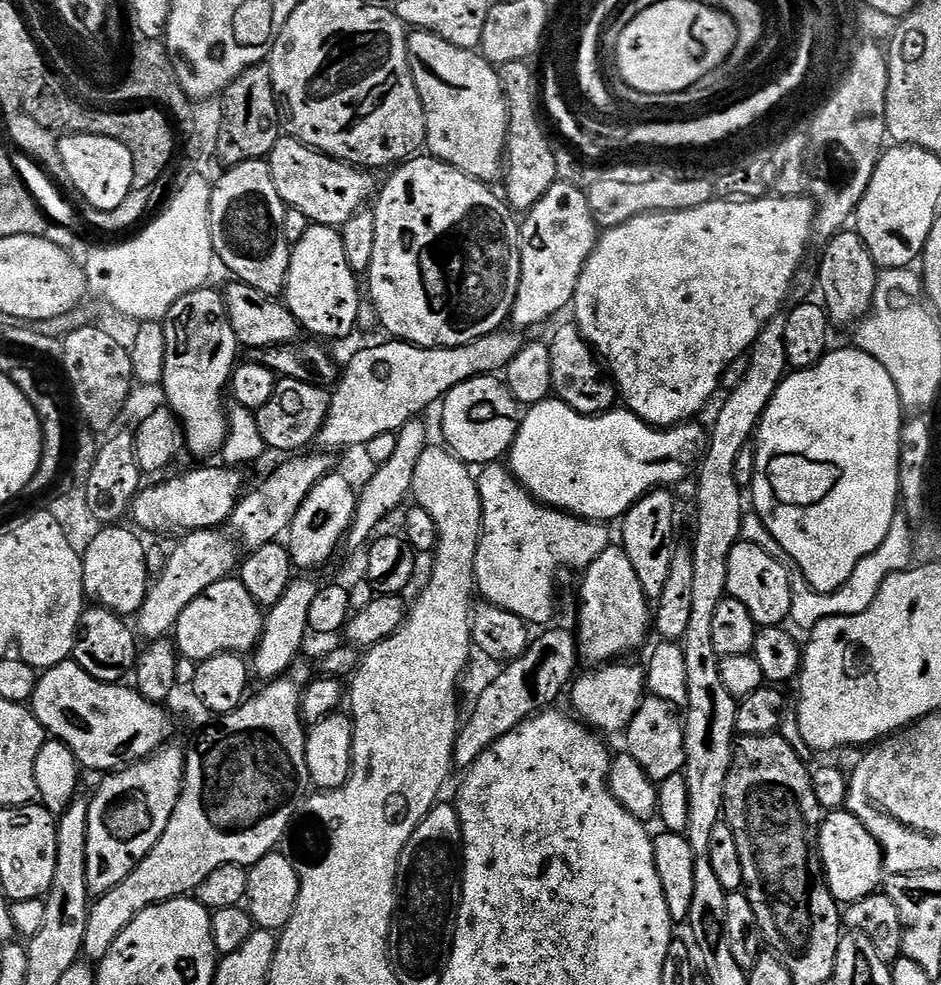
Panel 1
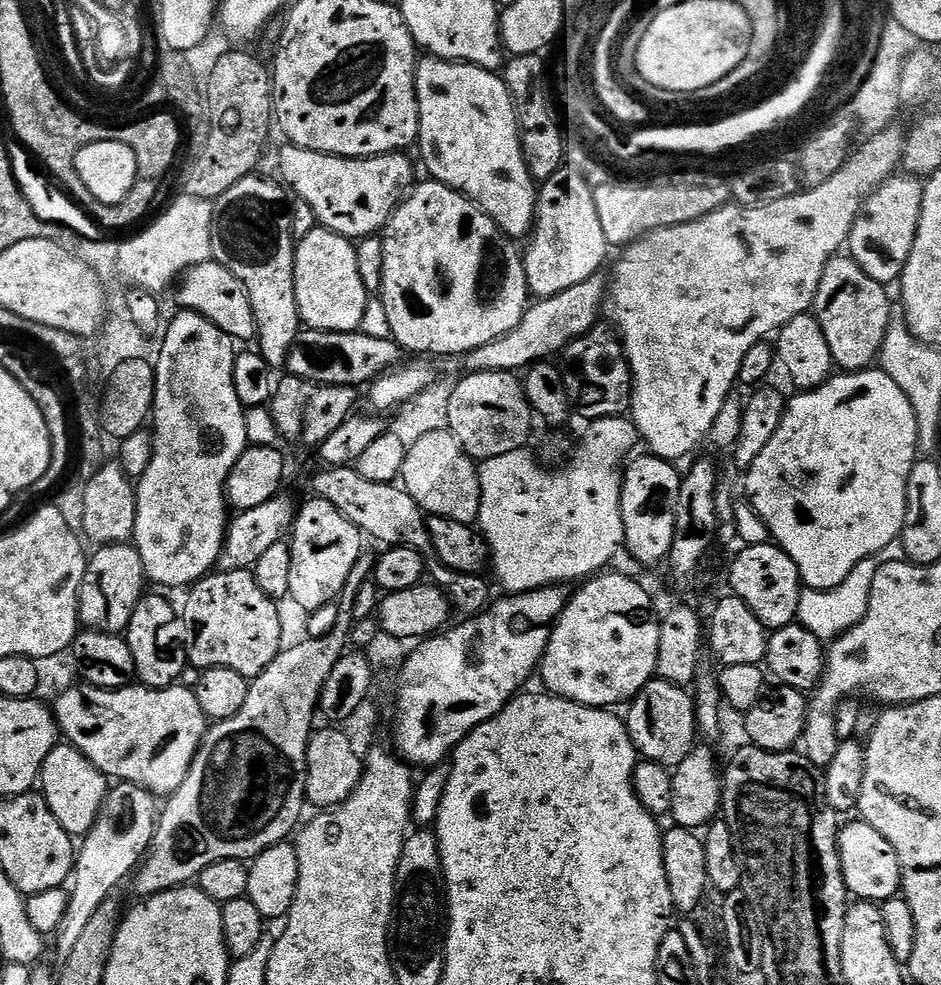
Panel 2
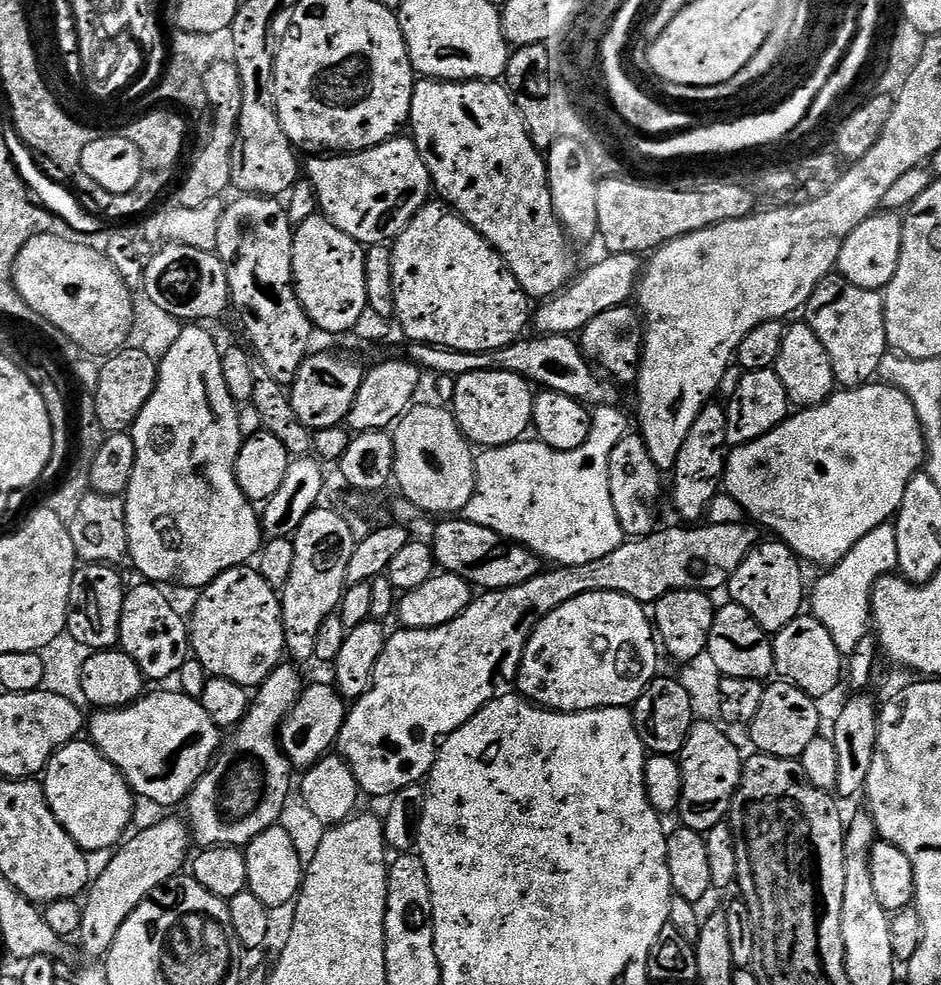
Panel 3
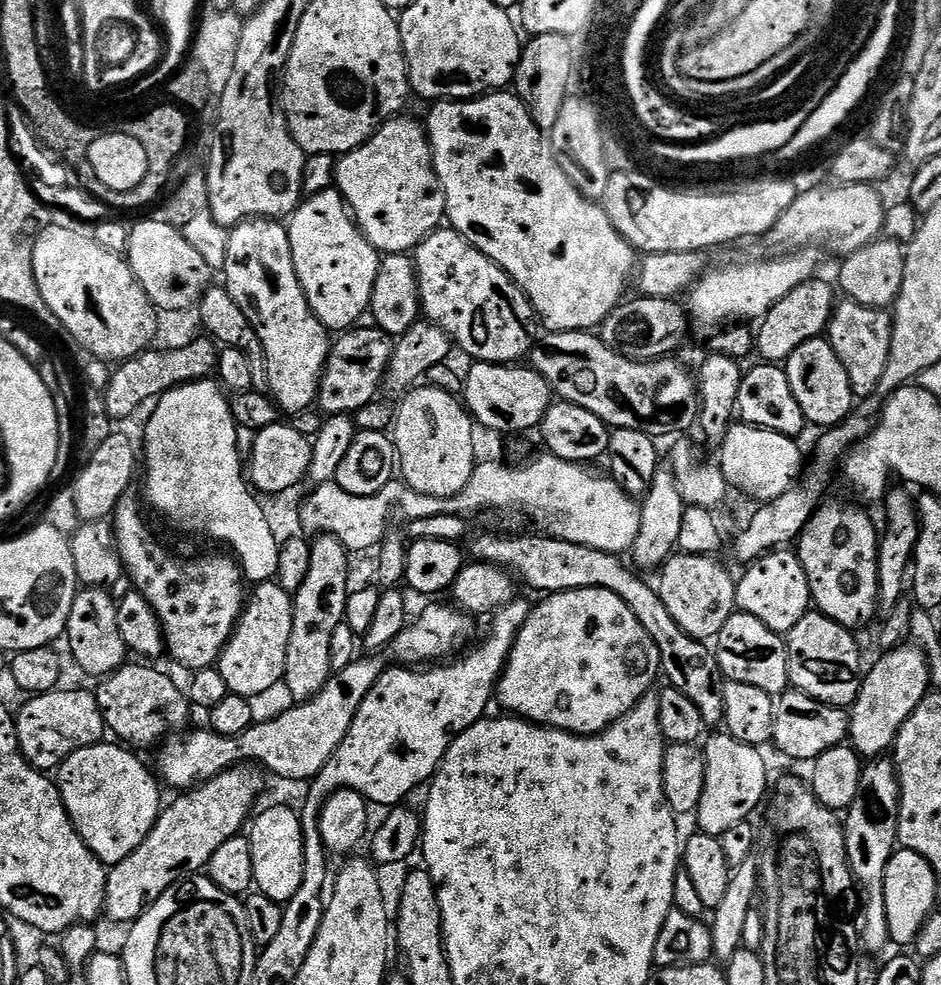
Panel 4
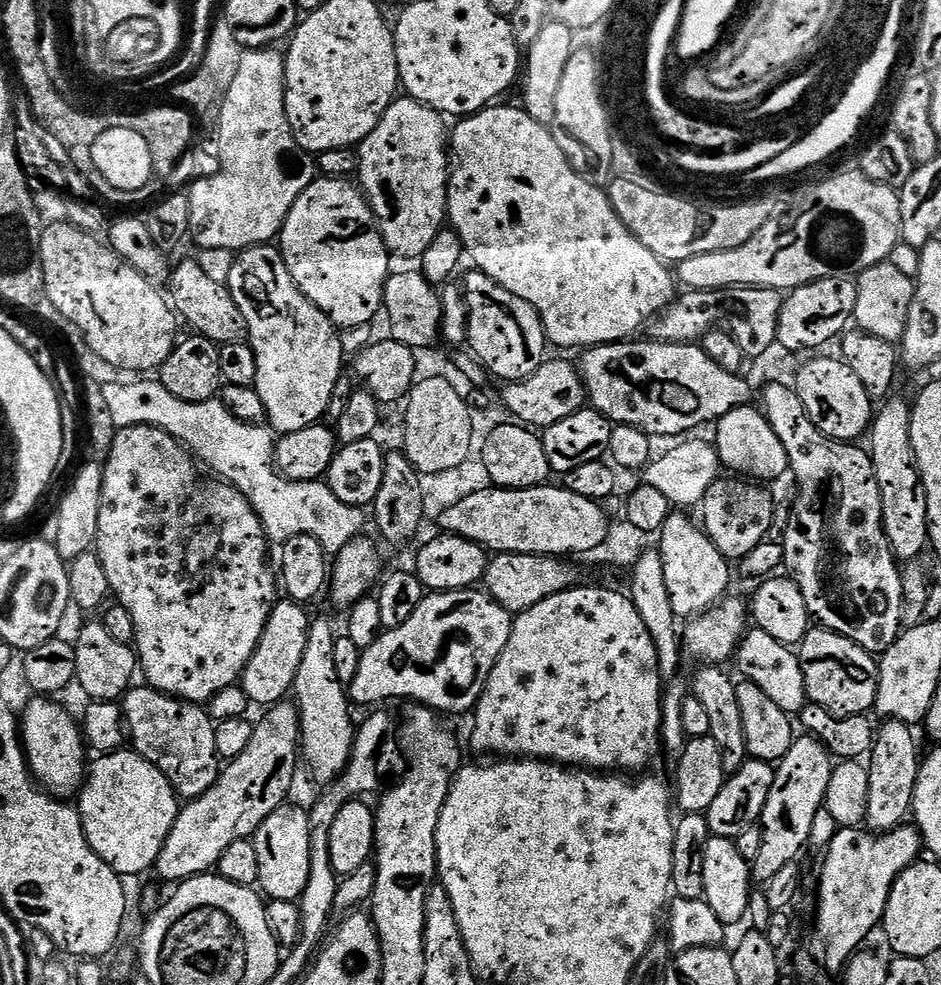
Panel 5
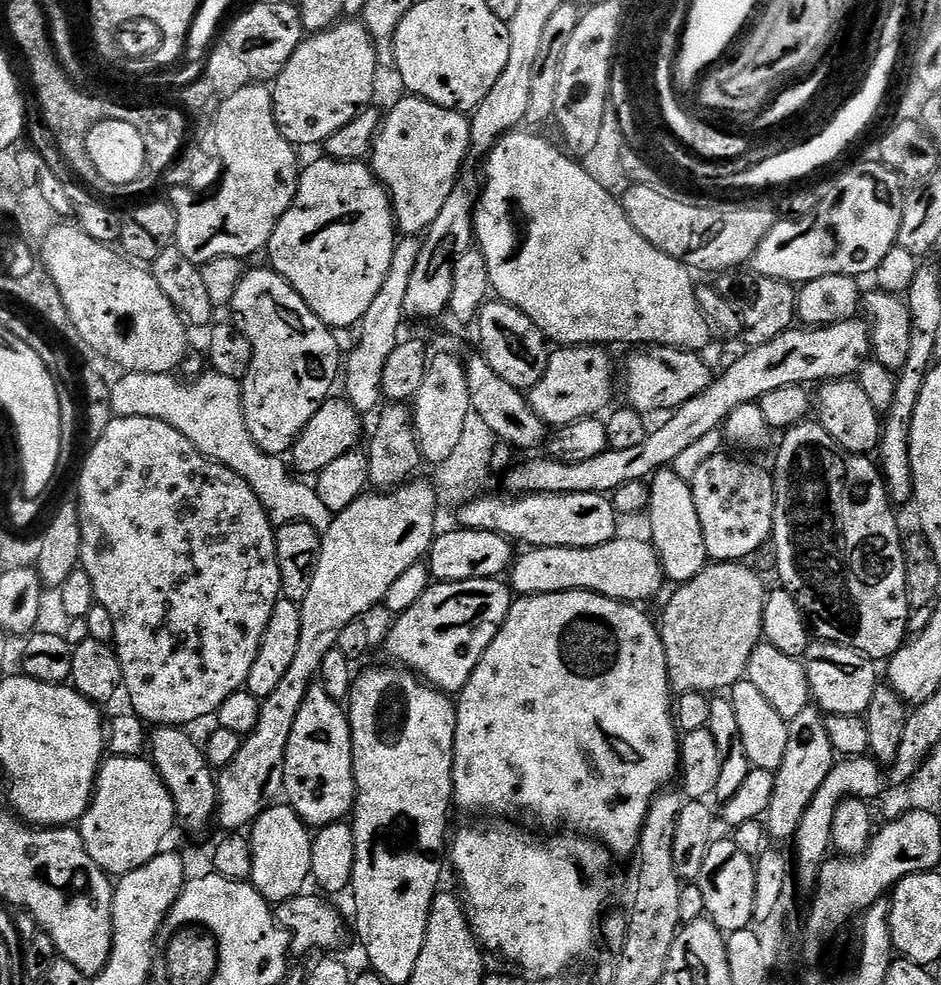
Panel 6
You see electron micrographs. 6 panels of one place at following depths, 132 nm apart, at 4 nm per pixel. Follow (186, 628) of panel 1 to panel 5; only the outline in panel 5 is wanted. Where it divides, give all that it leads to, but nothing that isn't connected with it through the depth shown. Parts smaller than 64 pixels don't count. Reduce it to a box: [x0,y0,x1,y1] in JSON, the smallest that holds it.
[238,598,310,706]

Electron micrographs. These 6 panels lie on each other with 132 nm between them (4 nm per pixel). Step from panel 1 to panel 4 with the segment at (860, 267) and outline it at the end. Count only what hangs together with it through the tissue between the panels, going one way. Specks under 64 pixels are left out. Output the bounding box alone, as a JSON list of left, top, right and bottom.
[826,298,892,397]

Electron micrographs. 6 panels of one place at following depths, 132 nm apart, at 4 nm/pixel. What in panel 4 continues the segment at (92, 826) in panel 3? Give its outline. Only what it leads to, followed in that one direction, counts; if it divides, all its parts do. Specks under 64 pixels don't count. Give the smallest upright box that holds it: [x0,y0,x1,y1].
[54,742,162,866]

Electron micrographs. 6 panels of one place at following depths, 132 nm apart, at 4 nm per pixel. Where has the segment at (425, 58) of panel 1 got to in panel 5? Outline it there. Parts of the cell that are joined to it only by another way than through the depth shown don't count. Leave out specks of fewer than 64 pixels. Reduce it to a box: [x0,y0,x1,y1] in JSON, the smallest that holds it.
[446,106,678,350]

